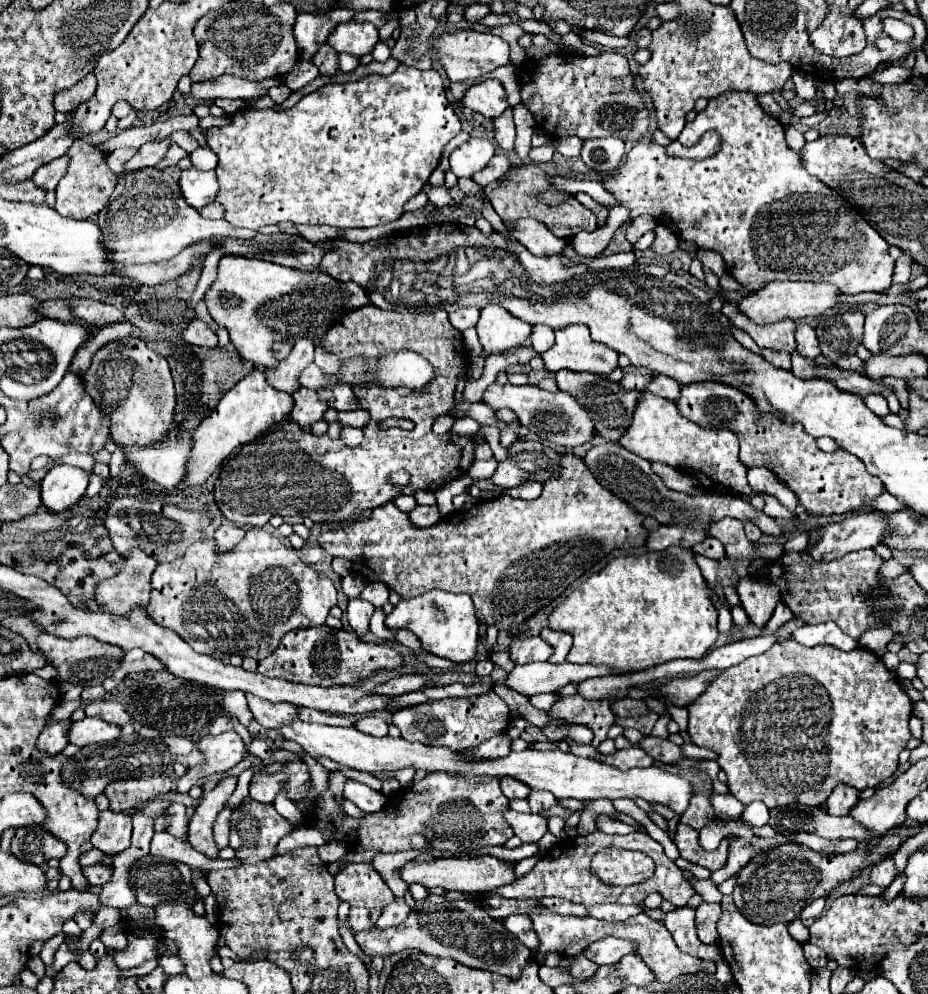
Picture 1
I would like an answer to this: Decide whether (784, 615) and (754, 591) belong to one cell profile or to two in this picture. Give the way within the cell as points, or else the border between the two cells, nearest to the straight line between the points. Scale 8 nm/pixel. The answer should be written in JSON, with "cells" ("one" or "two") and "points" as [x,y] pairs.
{"cells":"two","points":[[766,626],[768,620],[770,620],[772,614],[775,612],[778,602],[781,601]]}

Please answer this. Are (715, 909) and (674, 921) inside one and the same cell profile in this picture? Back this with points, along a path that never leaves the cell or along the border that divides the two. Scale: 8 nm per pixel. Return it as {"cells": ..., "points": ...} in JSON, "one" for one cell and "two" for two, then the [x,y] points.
{"cells":"two","points":[[695,910],[695,927],[698,938],[704,944],[717,945]]}

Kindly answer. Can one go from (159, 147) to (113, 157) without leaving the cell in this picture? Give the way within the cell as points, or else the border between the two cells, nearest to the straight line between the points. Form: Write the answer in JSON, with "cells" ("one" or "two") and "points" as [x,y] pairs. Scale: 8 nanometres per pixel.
{"cells":"two","points":[[122,175],[123,169],[126,167],[126,164],[136,155],[138,149]]}

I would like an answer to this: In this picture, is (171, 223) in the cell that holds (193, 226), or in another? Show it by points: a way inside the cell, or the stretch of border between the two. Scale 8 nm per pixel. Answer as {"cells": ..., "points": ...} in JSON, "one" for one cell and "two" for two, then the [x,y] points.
{"cells":"one","points":[[182,227]]}

